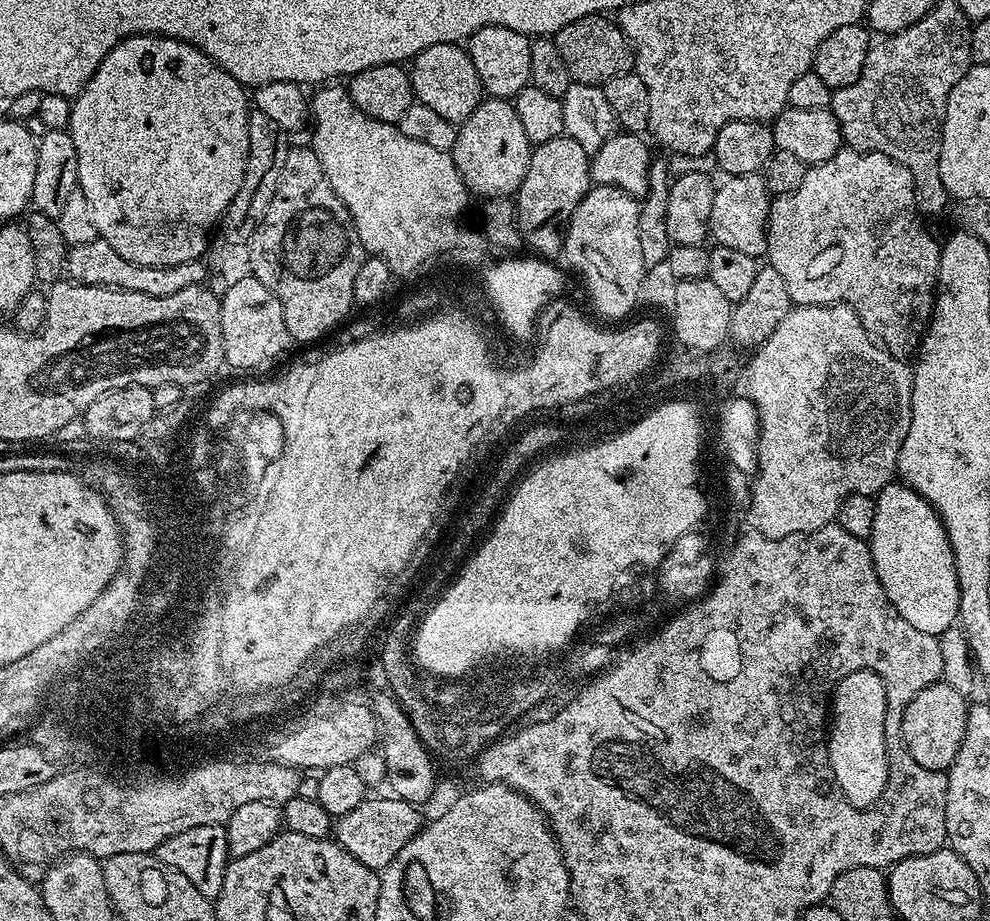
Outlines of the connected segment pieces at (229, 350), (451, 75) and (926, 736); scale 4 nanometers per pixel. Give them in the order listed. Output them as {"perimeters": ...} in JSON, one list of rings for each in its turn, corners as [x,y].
{"perimeters":[[[[251,274],[230,284],[229,290],[220,298],[220,329],[224,358],[227,367],[232,368],[260,368],[278,359],[293,343],[286,330],[282,302],[278,302],[276,295]]],[[[459,43],[435,44],[422,50],[411,61],[410,75],[415,99],[453,122],[462,122],[474,114],[482,99],[478,70],[474,70],[474,62],[470,62],[467,51]]],[[[937,682],[918,690],[902,714],[900,736],[906,742],[906,750],[918,766],[926,766],[931,772],[944,772],[954,762],[962,738],[966,738],[966,714],[969,701],[965,693],[954,690],[954,686]]]]}

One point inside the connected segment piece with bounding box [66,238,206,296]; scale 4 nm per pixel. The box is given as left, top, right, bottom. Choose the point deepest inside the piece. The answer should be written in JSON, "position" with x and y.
{"position":[96,263]}

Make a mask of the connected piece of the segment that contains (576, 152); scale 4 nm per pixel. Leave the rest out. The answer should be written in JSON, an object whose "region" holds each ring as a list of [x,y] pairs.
{"region":[[[563,135],[533,147],[526,178],[522,178],[522,186],[514,194],[514,203],[520,235],[524,237],[525,245],[529,249],[533,248],[531,251],[537,257],[556,258],[561,255],[564,230],[578,202],[582,202],[591,187],[590,153],[582,150],[574,138]]]}

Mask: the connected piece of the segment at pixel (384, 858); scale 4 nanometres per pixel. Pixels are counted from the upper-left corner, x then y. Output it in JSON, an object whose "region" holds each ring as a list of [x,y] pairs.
{"region":[[[385,794],[381,800],[365,800],[350,814],[339,817],[334,824],[334,839],[340,847],[346,849],[358,862],[365,864],[367,868],[382,870],[414,838],[422,831],[422,819],[420,820],[421,809],[417,805],[397,800],[391,795]]]}

